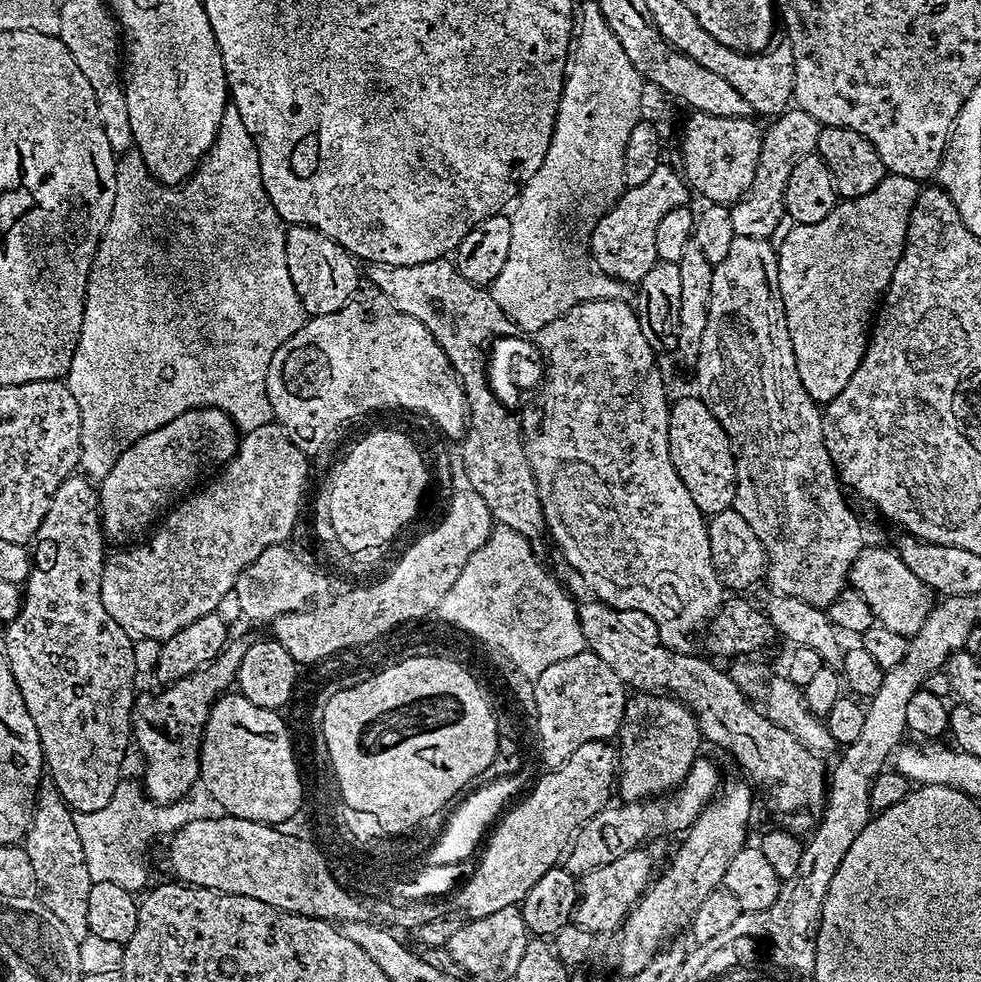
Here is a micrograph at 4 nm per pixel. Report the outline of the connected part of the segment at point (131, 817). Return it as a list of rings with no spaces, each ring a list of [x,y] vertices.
[[[124,778],[101,810],[75,813],[74,826],[81,839],[86,868],[93,884],[111,882],[130,893],[139,892],[148,880],[148,852],[152,842],[161,835],[163,838],[171,836],[189,823],[192,813],[187,804],[184,800],[170,804],[154,803],[137,781],[134,783]]]

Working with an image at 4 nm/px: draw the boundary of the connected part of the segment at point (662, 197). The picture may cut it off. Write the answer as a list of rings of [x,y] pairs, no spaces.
[[[662,162],[642,186],[634,186],[620,194],[619,200],[608,209],[607,214],[596,223],[590,241],[592,263],[598,272],[621,280],[626,286],[636,286],[642,278],[656,265],[658,250],[654,247],[658,235],[658,222],[670,214],[670,210],[678,210],[689,203],[690,189],[688,181],[679,171],[676,172]]]

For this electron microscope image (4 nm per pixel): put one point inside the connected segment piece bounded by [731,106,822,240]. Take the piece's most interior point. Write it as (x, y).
(793, 135)

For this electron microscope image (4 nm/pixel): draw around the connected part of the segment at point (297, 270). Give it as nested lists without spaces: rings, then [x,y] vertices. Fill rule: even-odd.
[[[304,224],[291,225],[285,231],[286,238],[286,266],[290,270],[290,282],[294,282],[294,290],[298,290],[298,298],[302,302],[305,313],[309,317],[325,316],[326,314],[334,314],[338,310],[342,310],[342,306],[346,306],[349,300],[357,295],[360,280],[362,284],[362,272],[358,267],[357,261],[349,254],[345,248],[338,246],[338,242],[334,242],[334,238],[326,238],[326,234],[322,234],[316,228],[308,228]]]

